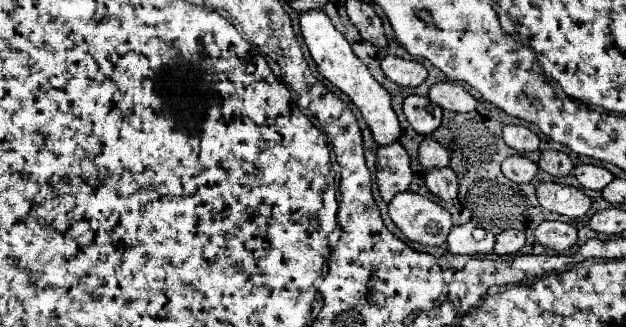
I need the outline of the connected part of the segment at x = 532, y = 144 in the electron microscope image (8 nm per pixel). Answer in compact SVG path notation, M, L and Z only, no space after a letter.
M505 126L503 140L517 152L533 152L539 148L539 138L525 126Z

